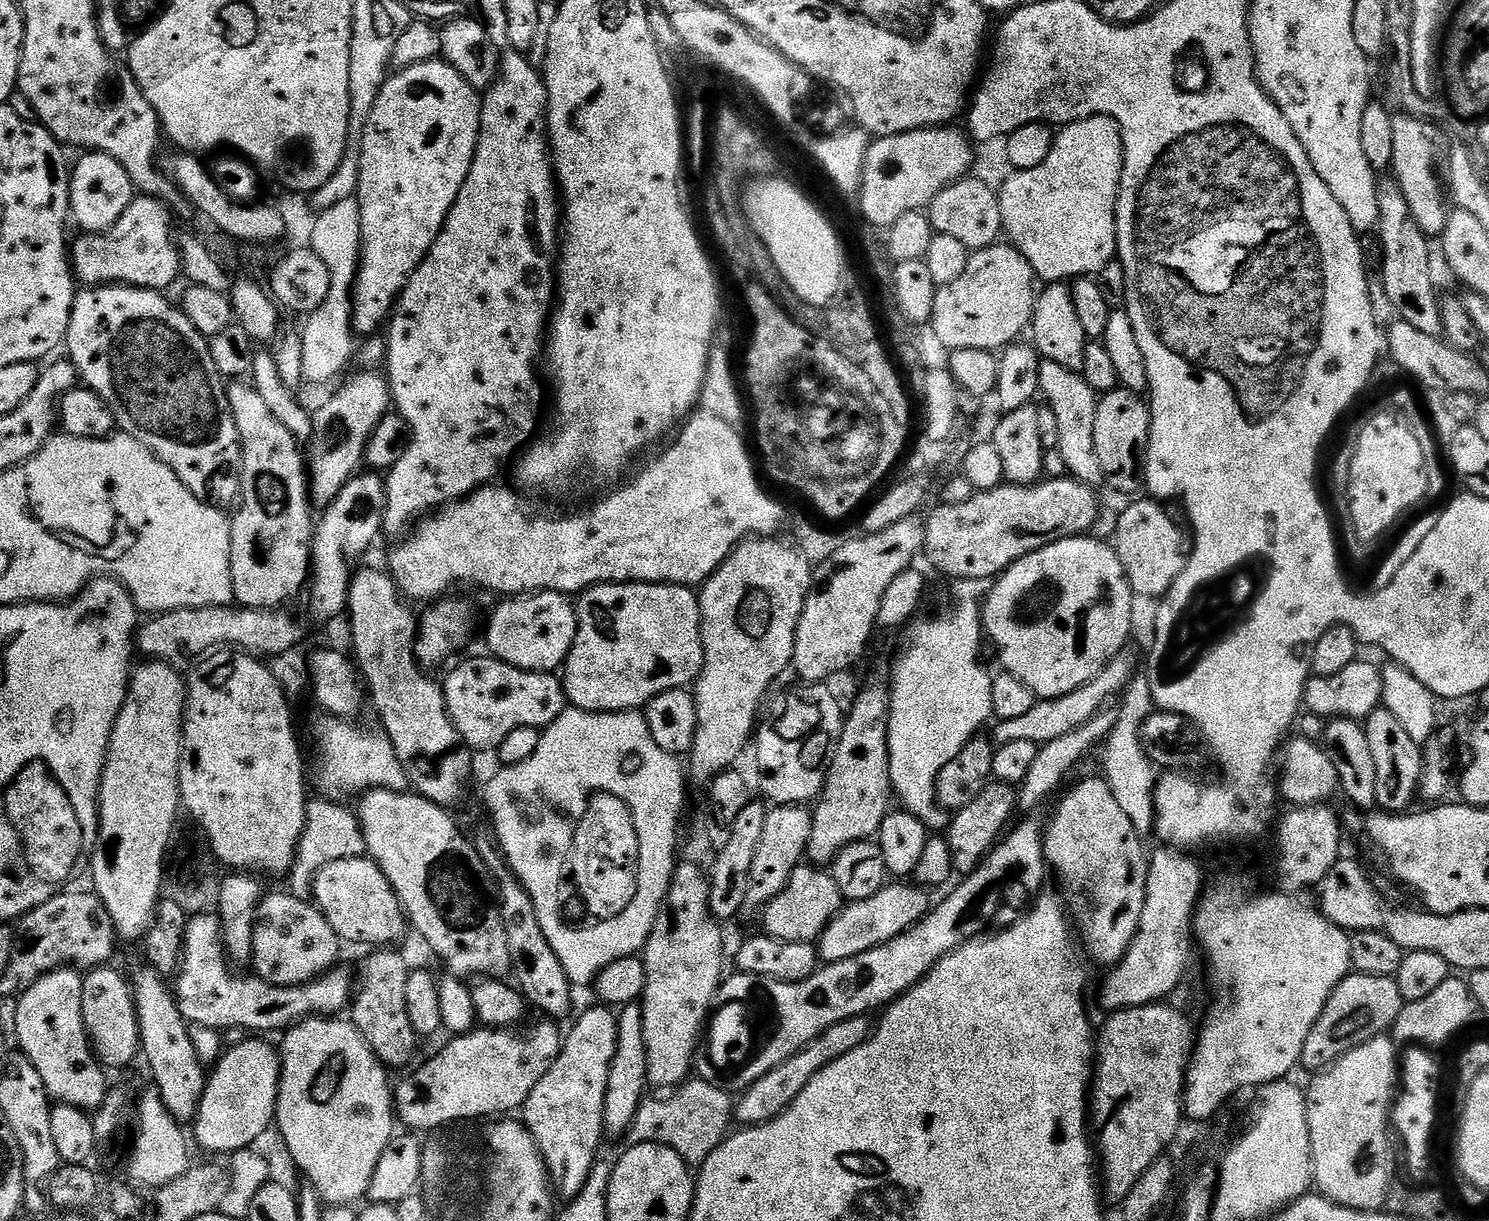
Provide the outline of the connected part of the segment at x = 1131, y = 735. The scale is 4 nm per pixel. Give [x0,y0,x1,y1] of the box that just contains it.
[1102,675,1158,838]

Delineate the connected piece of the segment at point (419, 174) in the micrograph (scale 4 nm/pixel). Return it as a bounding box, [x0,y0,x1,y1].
[352,58,481,338]

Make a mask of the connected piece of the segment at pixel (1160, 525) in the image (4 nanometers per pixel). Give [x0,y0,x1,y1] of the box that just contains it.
[1116,498,1186,598]

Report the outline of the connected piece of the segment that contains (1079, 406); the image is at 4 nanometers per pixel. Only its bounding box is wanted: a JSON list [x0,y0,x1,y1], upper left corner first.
[1040,359,1104,485]

